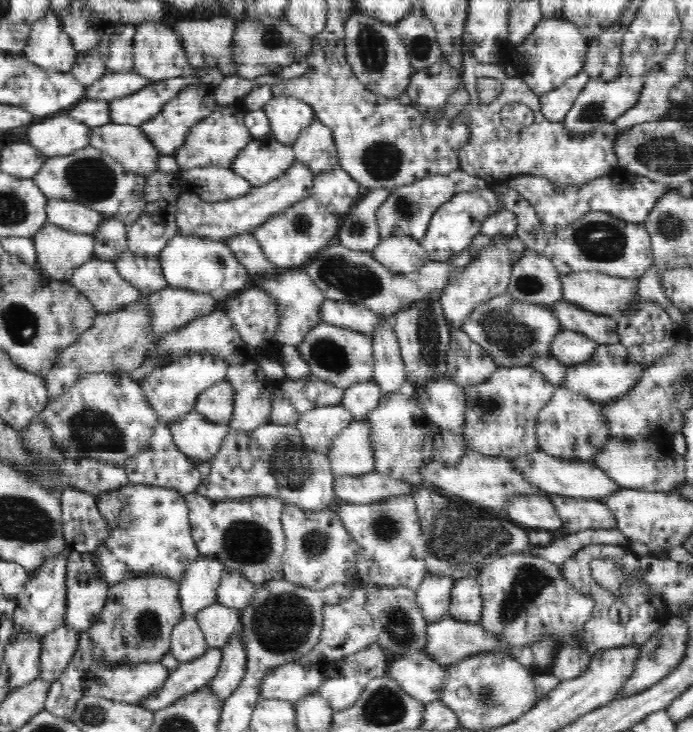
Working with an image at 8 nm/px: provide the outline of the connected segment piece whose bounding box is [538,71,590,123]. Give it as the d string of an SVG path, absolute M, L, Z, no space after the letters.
M580 71L576 76L570 76L563 82L562 86L548 92L539 94L541 112L550 121L554 123L563 122L568 111L572 108L574 101L580 91L588 84L590 75Z

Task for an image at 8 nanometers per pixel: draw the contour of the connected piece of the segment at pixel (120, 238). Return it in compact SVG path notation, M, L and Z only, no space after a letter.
M105 219L93 234L96 257L104 261L114 261L127 252L128 224L119 219Z

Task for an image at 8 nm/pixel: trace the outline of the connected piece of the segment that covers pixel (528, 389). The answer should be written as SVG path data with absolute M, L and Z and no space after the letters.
M500 367L486 380L464 388L466 426L462 438L469 450L486 456L509 459L540 450L536 436L538 413L555 393L557 385L548 382L534 367Z

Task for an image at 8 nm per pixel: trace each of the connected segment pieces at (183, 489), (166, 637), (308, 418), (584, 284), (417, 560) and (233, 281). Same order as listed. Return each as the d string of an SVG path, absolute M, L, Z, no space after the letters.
M162 422L155 426L147 449L127 458L124 467L130 483L166 487L167 490L176 490L182 496L194 493L203 481L198 465L176 448L170 427Z
M157 575L134 577L112 585L108 589L108 598L98 620L86 630L93 644L94 660L104 666L158 662L165 654L170 653L173 628L183 615L179 583L171 578Z
M344 405L321 406L307 410L295 424L304 444L312 452L327 455L335 436L355 418Z
M583 272L572 274L560 274L563 289L563 300L581 309L589 310L594 314L613 315L622 312L630 306L634 297L639 296L639 280L612 277L598 272Z
M412 494L391 497L370 504L346 504L346 502L342 502L340 508L338 508L338 504L340 503L337 503L335 508L340 521L344 523L344 528L348 529L348 533L352 535L352 540L360 545L360 558L357 560L356 566L357 581L354 581L354 584L374 583L381 587L408 587L416 591L427 572L424 560L427 542L423 537L421 522Z
M179 233L166 244L158 258L169 287L205 293L217 301L236 296L250 282L248 269L237 262L224 241L212 241Z

